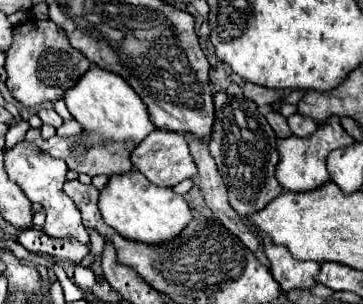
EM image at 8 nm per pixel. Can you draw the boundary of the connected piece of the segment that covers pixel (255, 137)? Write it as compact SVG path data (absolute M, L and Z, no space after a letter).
M215 92L215 128L213 128L213 136L209 142L209 150L211 150L211 156L215 158L219 174L225 180L229 202L241 216L251 216L259 212L261 208L265 208L265 204L269 204L271 200L283 194L283 186L275 178L275 166L279 162L277 148L273 146L275 140L277 136L273 128L269 126L267 118L259 112L259 106L255 102L251 102L245 96L229 96L225 92Z

